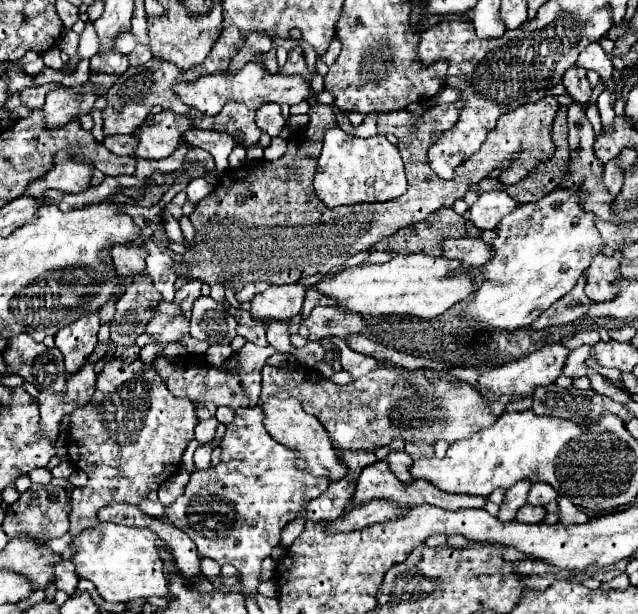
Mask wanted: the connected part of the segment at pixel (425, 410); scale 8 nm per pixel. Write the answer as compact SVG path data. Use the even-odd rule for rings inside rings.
M392 362L378 366L346 386L338 386L322 378L320 382L314 382L308 374L304 374L304 392L302 380L298 384L294 378L294 370L264 366L262 400L272 394L278 398L298 398L304 404L304 410L316 416L328 430L336 450L374 452L388 446L394 438L402 438L406 444L436 444L438 440L454 444L456 440L470 438L496 422L496 416L488 412L488 404L484 404L484 398L474 390L474 386L452 374L426 368L402 372L402 368Z

